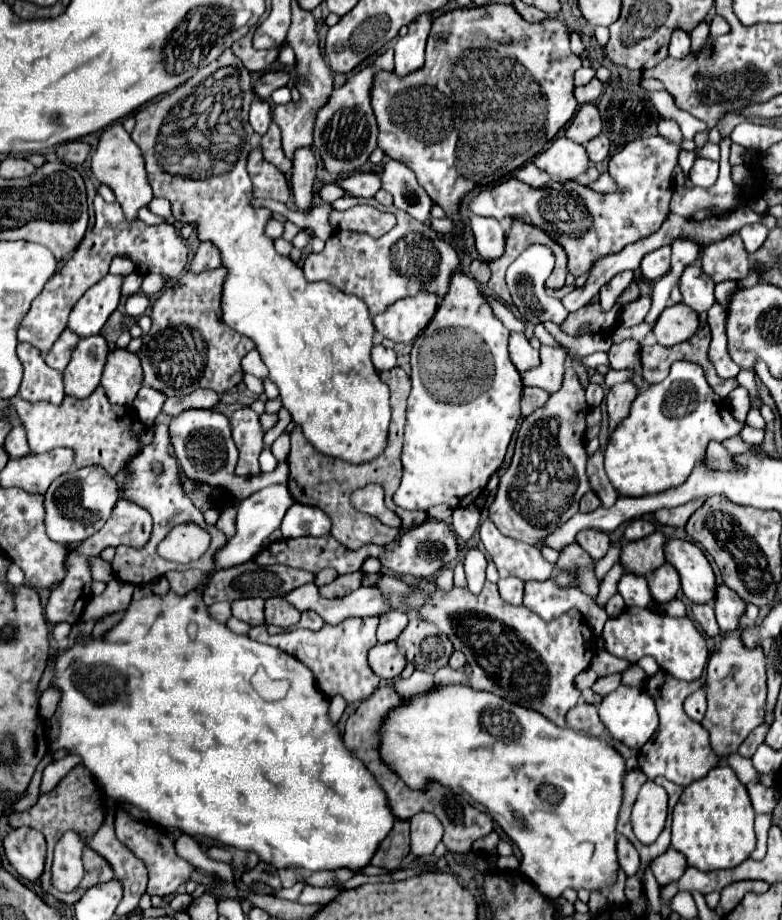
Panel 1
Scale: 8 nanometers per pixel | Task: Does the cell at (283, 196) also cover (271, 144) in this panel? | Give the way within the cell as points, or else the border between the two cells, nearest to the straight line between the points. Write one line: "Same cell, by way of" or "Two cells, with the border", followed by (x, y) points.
Two cells, with the border (258, 144), (261, 146), (264, 158), (269, 163), (271, 163), (271, 165), (275, 165), (275, 167), (279, 169), (279, 171), (282, 171), (284, 173)

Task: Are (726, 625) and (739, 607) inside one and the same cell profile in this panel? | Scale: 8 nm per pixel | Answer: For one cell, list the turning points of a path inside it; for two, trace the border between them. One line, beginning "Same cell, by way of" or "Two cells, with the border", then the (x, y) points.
Same cell, by way of (731, 616)

